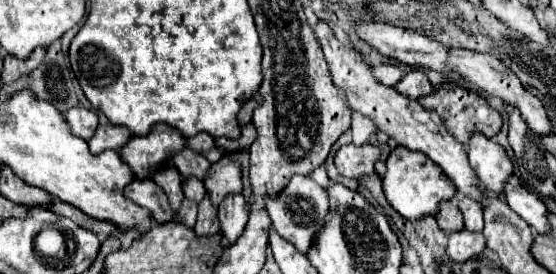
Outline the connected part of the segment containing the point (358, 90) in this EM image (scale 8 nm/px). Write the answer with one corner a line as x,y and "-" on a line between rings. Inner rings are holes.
318,23
318,29
320,29
320,45
324,45
326,59
328,59
328,65
332,69
332,75
334,75
334,83
336,83
336,87
346,91
350,107
354,111
370,117
374,121
374,125
380,131
384,131
388,137
392,137
398,145
428,155
446,173
446,177
456,185
456,197
452,199
454,203
458,203
464,197
478,201
478,195
474,195
474,183
478,183
478,179
476,179
474,171
470,169
470,165
466,163
464,145
458,143
450,135
450,131
444,127
440,115
436,111
424,109
418,101
412,101
412,99
398,95
394,91
394,87
386,87
386,85
378,83
372,77
368,63
360,61
356,53
348,51
336,39
336,35
332,33
332,29
326,23

